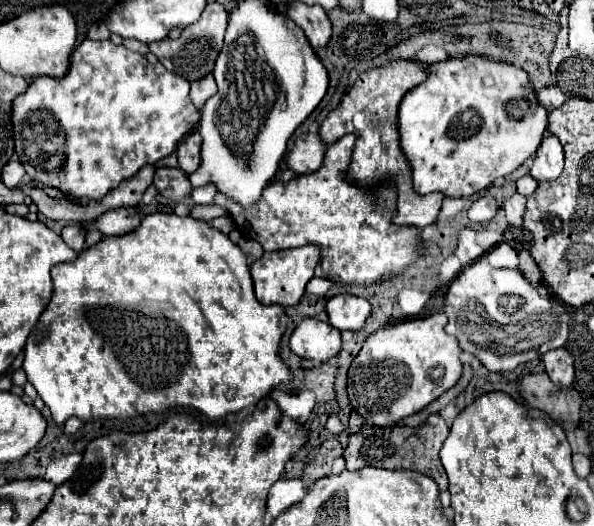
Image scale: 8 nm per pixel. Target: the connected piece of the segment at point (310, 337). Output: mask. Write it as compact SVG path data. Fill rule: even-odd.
M301 320L289 340L291 350L305 360L327 362L341 350L341 332L321 320Z

